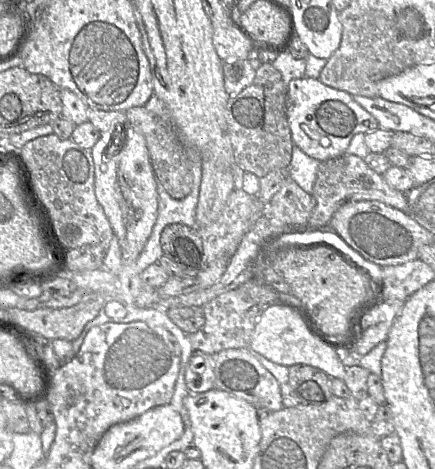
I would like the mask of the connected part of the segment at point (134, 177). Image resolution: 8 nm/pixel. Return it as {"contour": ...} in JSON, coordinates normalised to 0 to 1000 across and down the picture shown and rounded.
{"contour":[[[297,258],[280,267],[287,273],[287,301],[278,316],[264,301],[274,269],[267,267],[262,279],[232,284],[225,301],[209,316],[209,326],[218,362],[218,416],[239,446],[278,531],[280,563],[271,584],[274,618],[283,631],[310,642],[331,606],[324,593],[326,580],[315,578],[313,557],[361,467],[363,409],[361,384],[333,292]]]}

